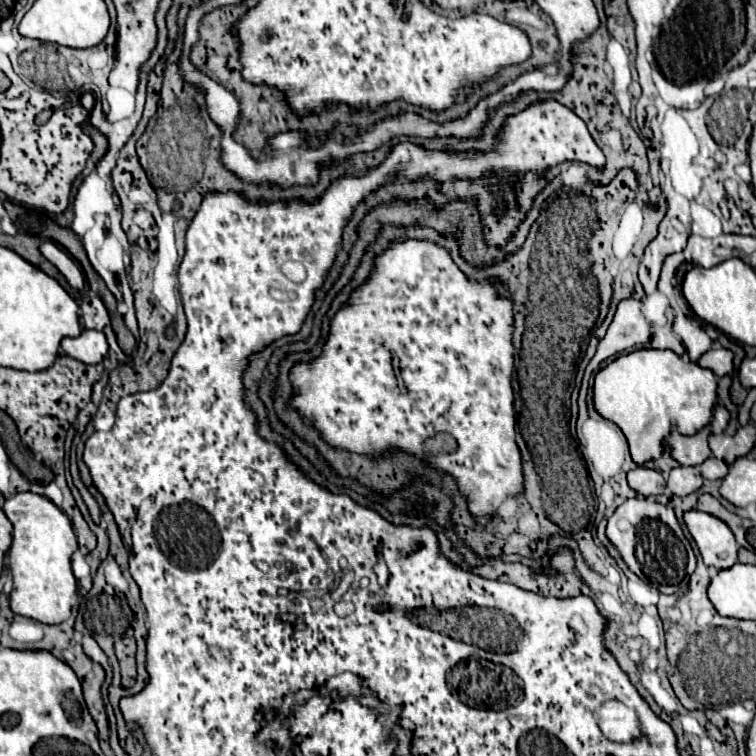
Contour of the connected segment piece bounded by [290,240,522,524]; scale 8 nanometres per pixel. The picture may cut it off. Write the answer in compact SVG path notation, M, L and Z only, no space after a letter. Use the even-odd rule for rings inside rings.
M408 240L408 242L402 242L402 244L390 244L388 252L384 252L382 256L376 258L376 268L374 268L374 274L370 276L370 280L364 286L360 286L352 294L350 304L346 308L342 308L334 316L332 334L330 334L330 338L328 338L328 342L324 346L322 356L318 360L314 360L312 364L300 364L300 366L296 366L292 370L290 380L298 388L298 396L292 400L292 406L302 412L306 422L314 424L322 432L322 436L324 436L324 440L328 444L332 444L336 448L346 448L346 450L358 452L358 454L380 454L388 446L394 446L394 448L400 448L400 450L406 450L406 452L412 452L412 454L422 454L424 442L428 438L436 436L438 432L446 432L446 434L454 436L456 442L458 442L456 452L430 456L430 464L438 466L440 470L450 472L456 478L458 486L468 494L470 512L478 518L478 522L486 524L490 520L492 512L500 506L500 502L506 496L522 492L520 450L518 450L516 440L514 440L516 438L514 392L512 392L512 386L510 386L510 372L514 368L512 322L514 322L514 318L512 318L512 302L508 298L498 298L496 296L496 288L490 282L470 284L464 278L464 274L456 268L456 264L450 260L450 256L448 256L448 252L444 248L440 248L440 246L432 244L432 242L420 242L420 240Z

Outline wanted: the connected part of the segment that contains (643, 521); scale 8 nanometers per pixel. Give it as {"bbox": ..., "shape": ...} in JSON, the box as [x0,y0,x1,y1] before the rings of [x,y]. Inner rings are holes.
{"bbox":[606,498,696,594],"shape":[[[630,498],[616,508],[608,520],[606,534],[618,548],[628,568],[646,584],[656,586],[662,594],[676,594],[696,568],[696,558],[688,538],[684,536],[676,514],[670,506],[648,498]]]}

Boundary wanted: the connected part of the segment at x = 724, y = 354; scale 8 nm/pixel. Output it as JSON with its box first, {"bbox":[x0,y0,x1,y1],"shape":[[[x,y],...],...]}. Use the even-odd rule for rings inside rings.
{"bbox":[698,348,734,376],"shape":[[[718,348],[718,350],[708,350],[706,354],[702,354],[698,364],[702,368],[712,370],[716,376],[726,376],[726,374],[732,374],[732,370],[734,370],[732,358],[734,358],[734,354],[730,350]]]}

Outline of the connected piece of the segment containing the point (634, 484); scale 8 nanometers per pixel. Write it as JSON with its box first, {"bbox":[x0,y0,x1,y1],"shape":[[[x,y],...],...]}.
{"bbox":[628,466,666,496],"shape":[[[638,466],[628,472],[628,484],[632,490],[644,496],[658,496],[666,490],[666,480],[656,470],[650,470],[646,466]]]}

